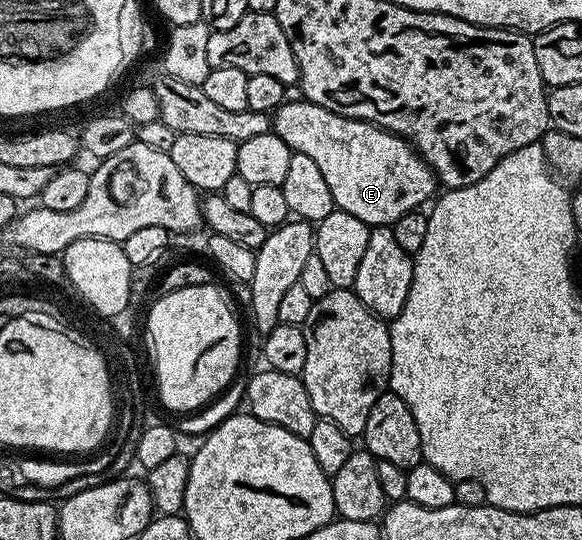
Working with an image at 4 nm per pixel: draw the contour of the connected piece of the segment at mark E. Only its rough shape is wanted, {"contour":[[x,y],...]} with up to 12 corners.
{"contour":[[304,99],[272,132],[336,208],[391,227],[438,192],[408,141]]}

